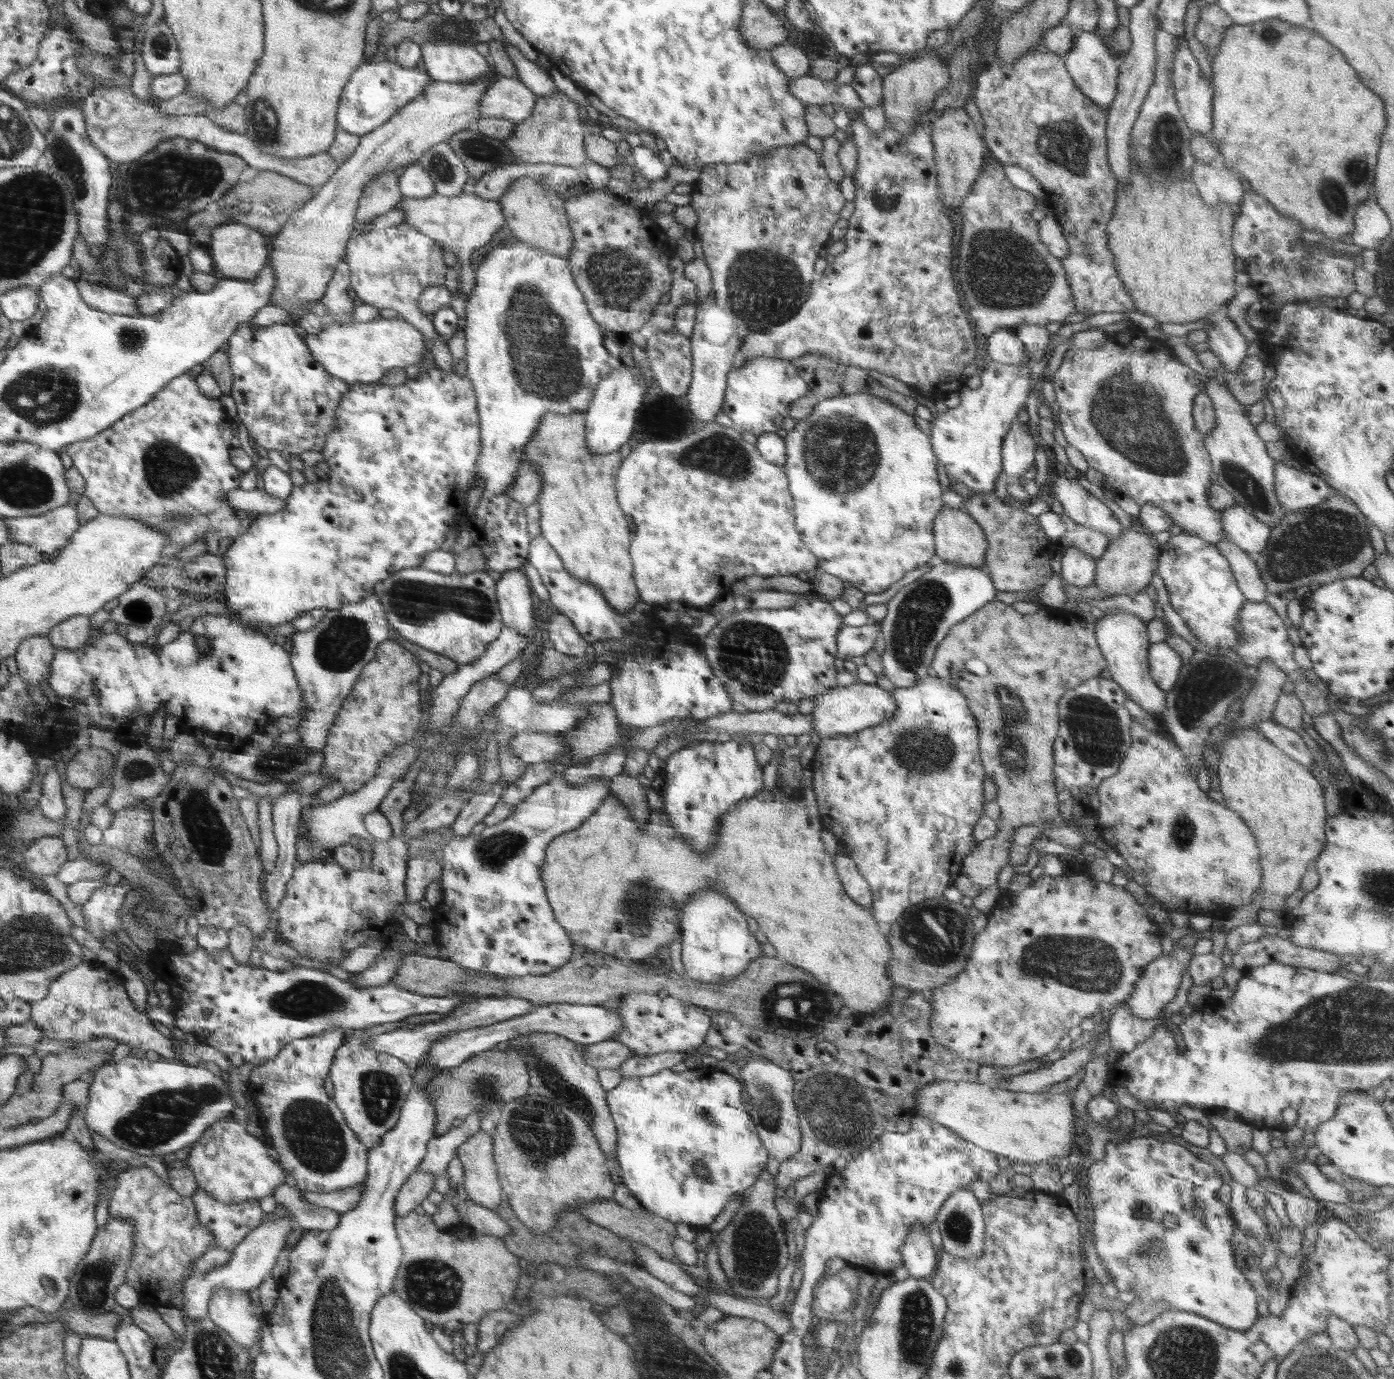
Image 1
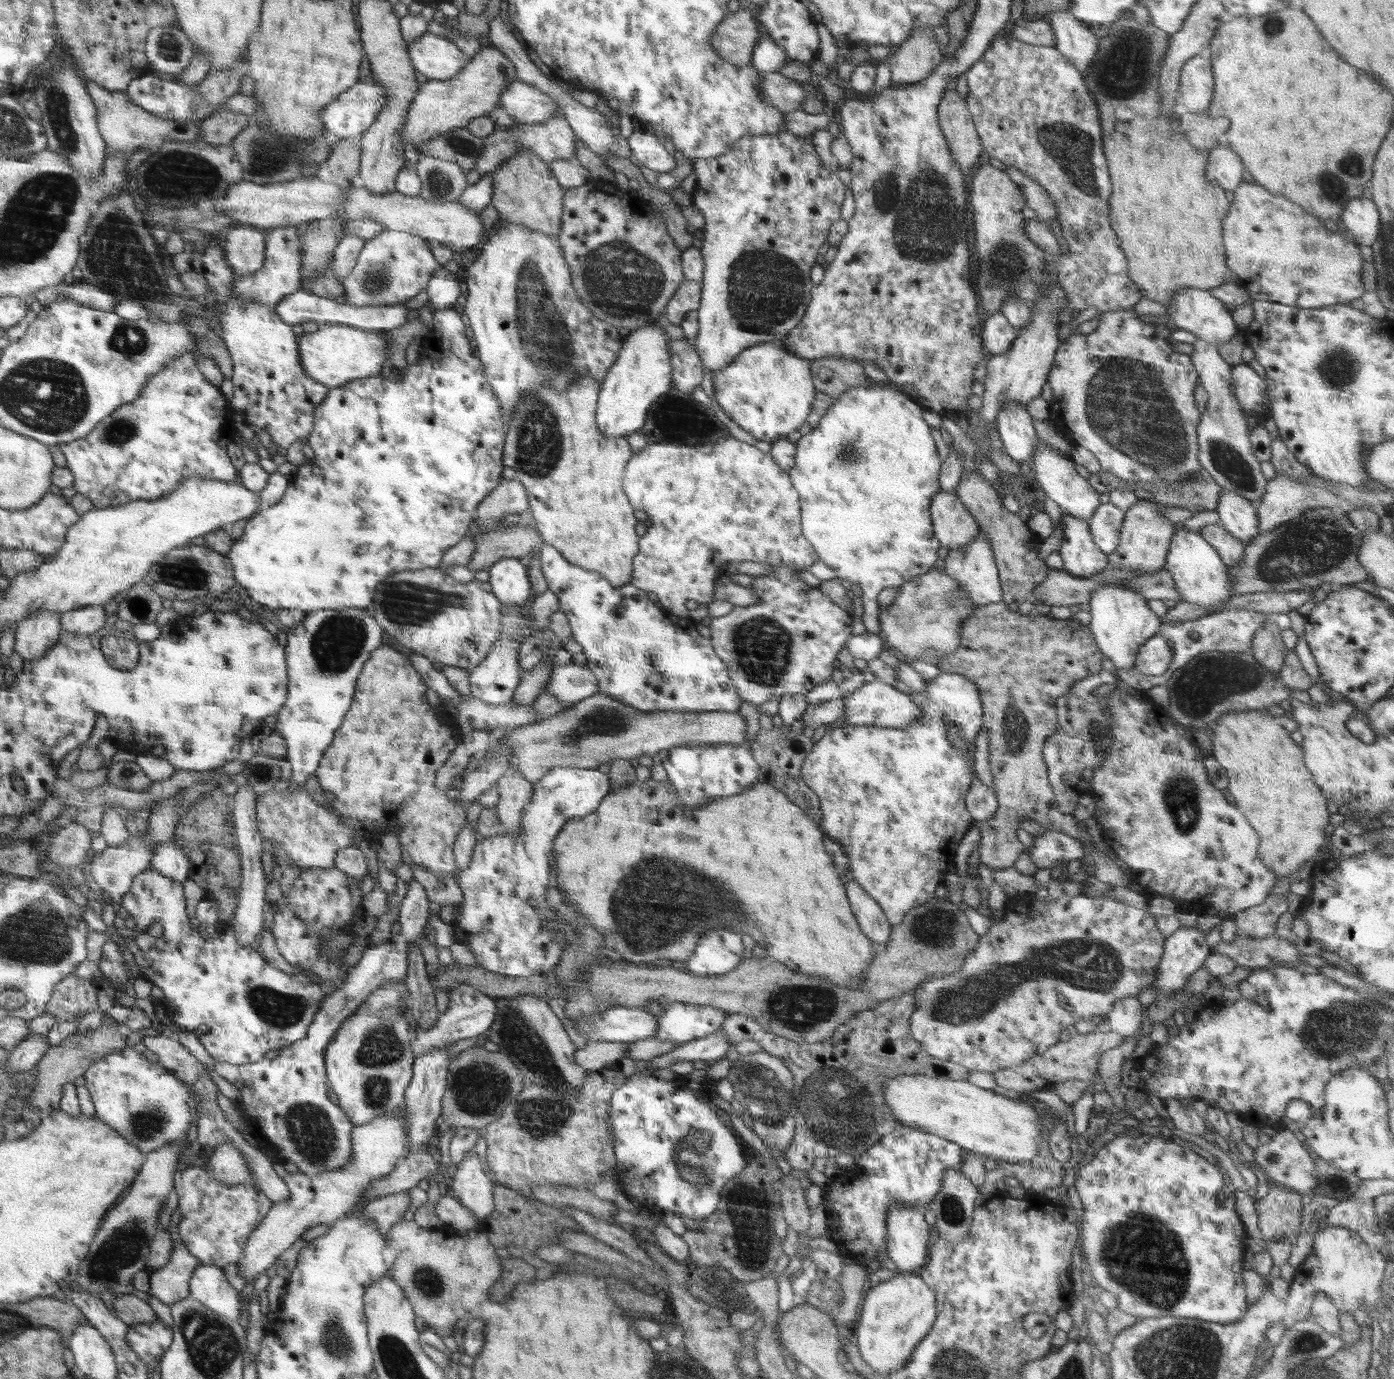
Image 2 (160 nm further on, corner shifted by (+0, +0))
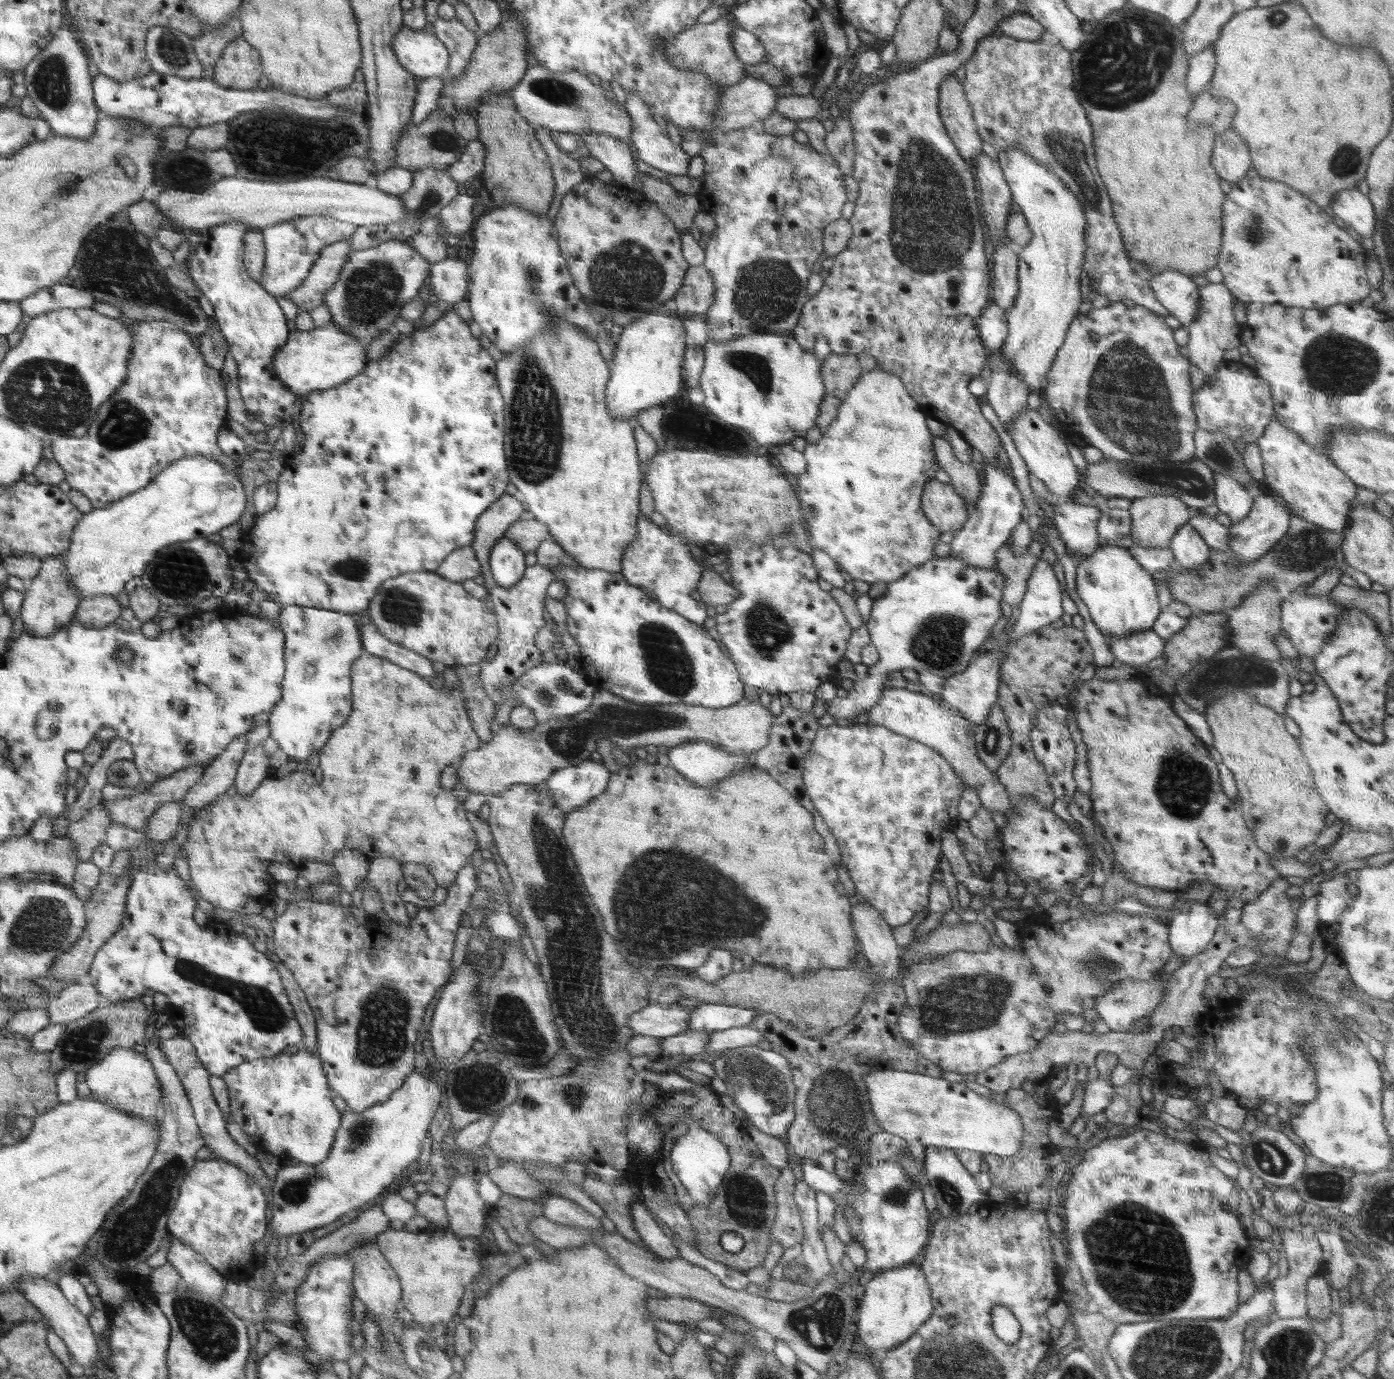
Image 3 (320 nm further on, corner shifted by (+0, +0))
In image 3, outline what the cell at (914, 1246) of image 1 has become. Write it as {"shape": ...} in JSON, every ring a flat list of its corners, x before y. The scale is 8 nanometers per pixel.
{"shape":[[868,1145,857,1146,855,1149,860,1155,861,1162,855,1164,855,1176,849,1182,841,1180,835,1172,825,1170,810,1158,801,1159,803,1181,815,1191,828,1194,836,1206,844,1210,843,1215,846,1224,850,1226,853,1240,857,1240,865,1250,867,1259,864,1270,877,1273,894,1267,904,1268,906,1263,921,1257,930,1236,928,1233,929,1212,924,1205,922,1188,914,1183,911,1184,910,1177,896,1161,878,1161,876,1165,872,1165,868,1162]]}

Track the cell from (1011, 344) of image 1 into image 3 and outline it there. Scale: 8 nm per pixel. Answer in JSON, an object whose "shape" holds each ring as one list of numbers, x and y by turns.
{"shape":[[990,305,980,316,978,331,983,346,992,352,1001,350,1008,336,1005,310,998,305]]}

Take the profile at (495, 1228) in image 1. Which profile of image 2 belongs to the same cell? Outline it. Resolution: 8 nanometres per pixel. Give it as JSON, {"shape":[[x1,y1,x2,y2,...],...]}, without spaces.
{"shape":[[441,1195,436,1207,434,1208,436,1216,442,1222,463,1231,476,1231,482,1229,482,1222,477,1220,473,1212,466,1208,458,1199]]}

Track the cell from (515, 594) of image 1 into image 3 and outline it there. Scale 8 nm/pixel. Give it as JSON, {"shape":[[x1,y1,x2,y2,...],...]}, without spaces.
{"shape":[[500,537,495,542,489,565,497,586,510,588,519,582,527,567,524,558,523,550,512,539]]}

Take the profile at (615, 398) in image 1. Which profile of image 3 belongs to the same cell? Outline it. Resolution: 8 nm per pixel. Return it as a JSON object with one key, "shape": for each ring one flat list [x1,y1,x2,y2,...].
{"shape":[[666,305,642,316,640,320,623,326,617,343,615,359,611,362,611,380,607,384,607,404,615,419,632,420,637,412,662,404,678,394,682,388,684,362,684,325,676,312]]}

